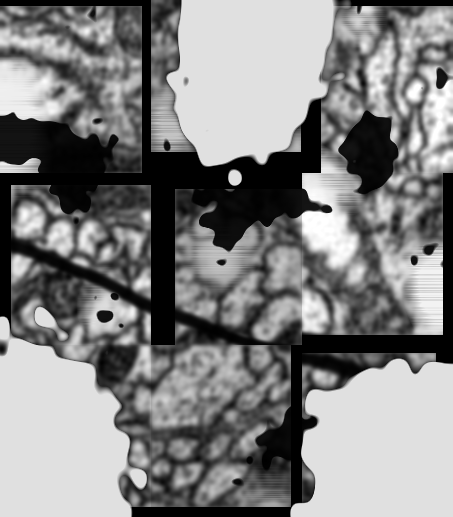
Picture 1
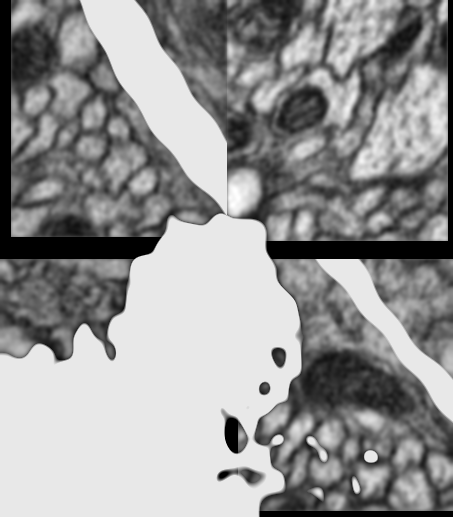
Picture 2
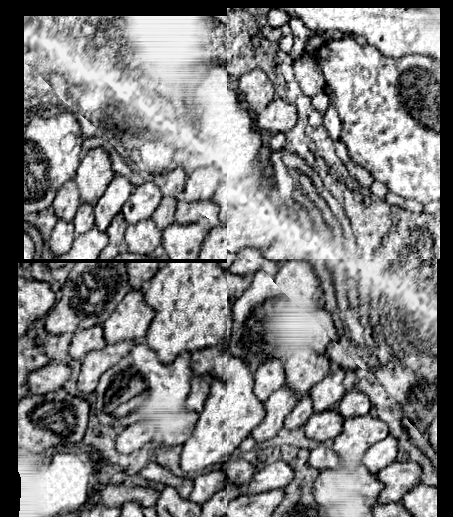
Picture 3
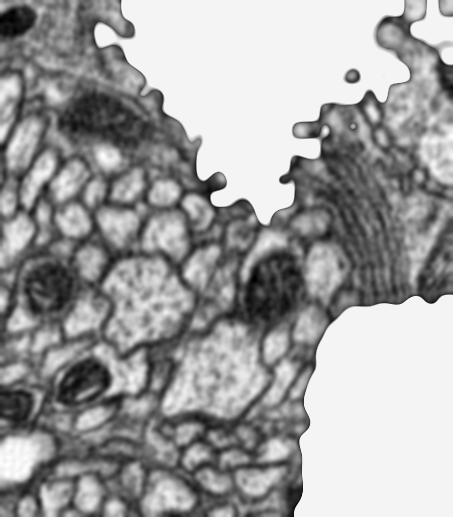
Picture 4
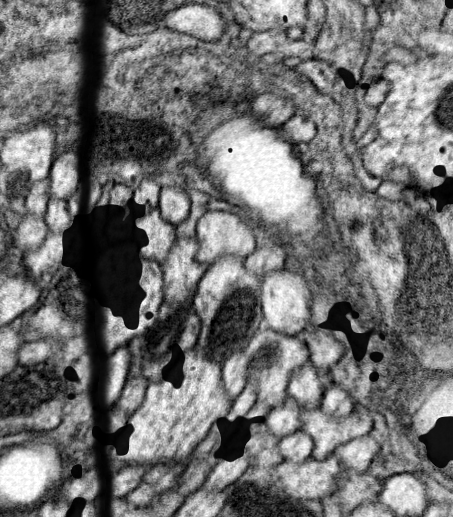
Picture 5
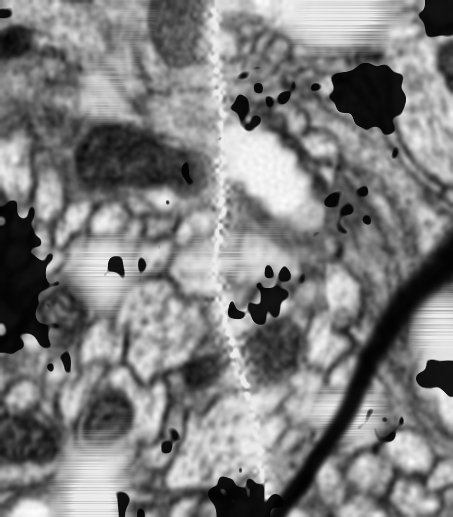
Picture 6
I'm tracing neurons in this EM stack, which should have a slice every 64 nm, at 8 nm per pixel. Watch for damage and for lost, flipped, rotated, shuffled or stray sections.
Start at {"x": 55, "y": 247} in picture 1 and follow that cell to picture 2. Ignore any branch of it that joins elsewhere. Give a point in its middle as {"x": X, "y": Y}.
{"x": 303, "y": 423}

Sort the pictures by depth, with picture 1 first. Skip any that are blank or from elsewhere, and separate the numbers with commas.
1, 5, 6, 2, 3, 4

